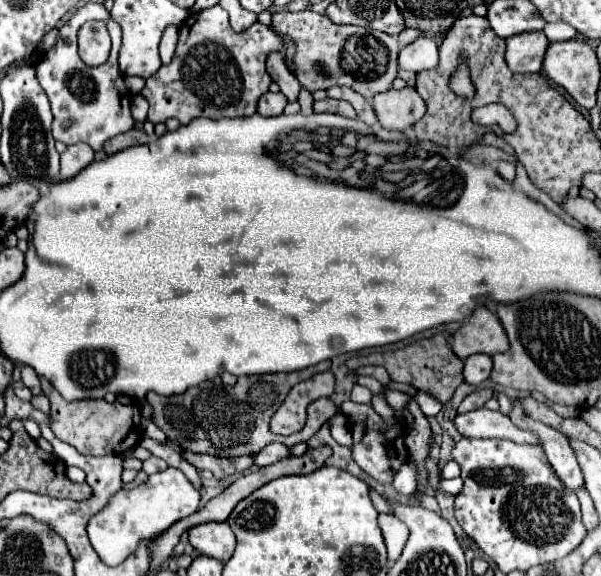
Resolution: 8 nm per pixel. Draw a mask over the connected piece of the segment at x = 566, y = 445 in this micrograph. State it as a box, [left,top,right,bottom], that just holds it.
[510,400,584,490]

